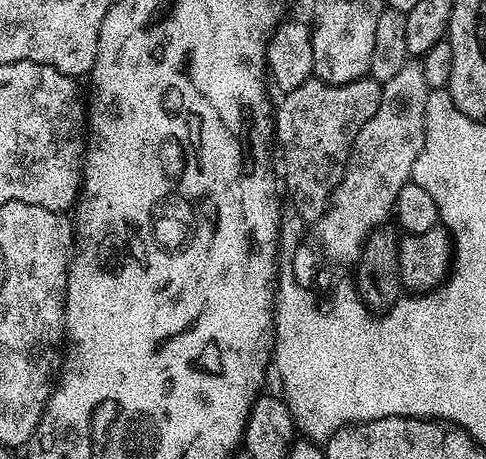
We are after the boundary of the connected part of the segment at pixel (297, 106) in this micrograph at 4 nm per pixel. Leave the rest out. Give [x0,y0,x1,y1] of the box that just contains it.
[275,75,382,223]

